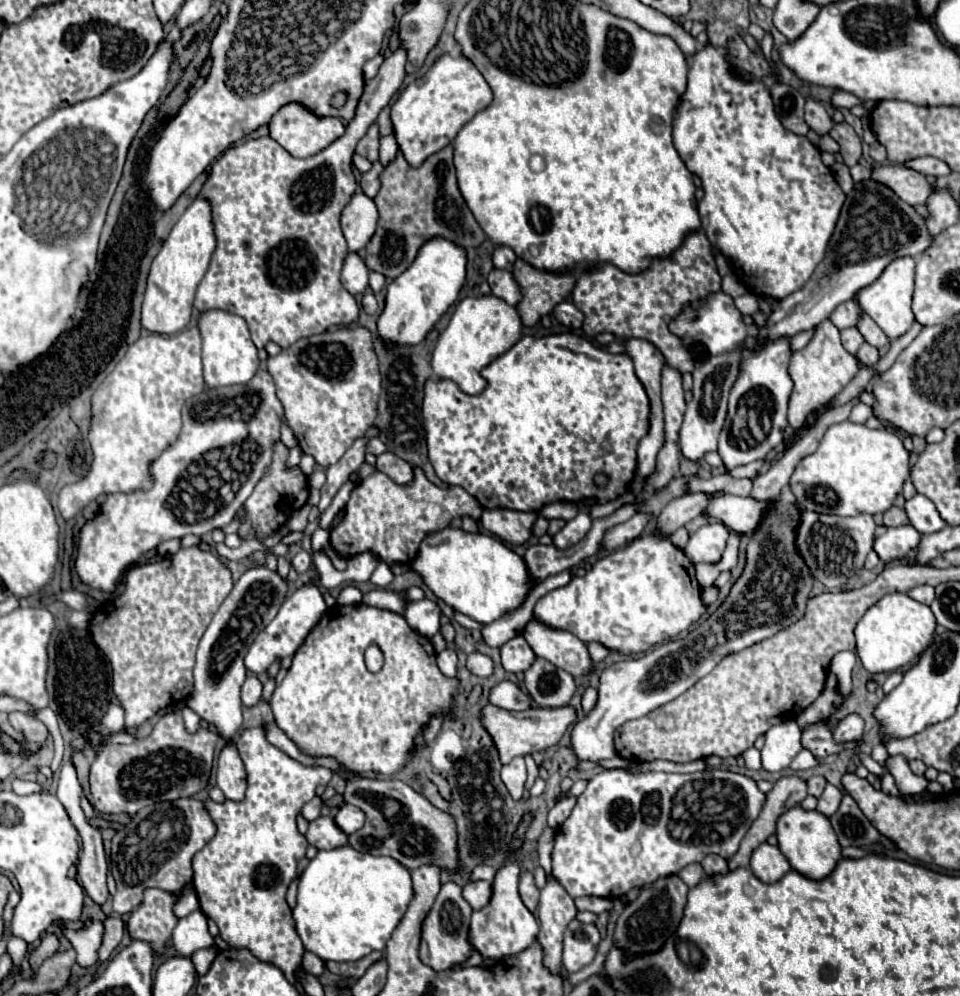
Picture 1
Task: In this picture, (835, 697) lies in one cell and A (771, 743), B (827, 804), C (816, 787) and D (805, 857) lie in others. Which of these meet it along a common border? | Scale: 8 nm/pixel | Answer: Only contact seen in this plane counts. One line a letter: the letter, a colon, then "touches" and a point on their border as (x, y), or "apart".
A: touches (798, 725)
B: apart
C: apart
D: apart

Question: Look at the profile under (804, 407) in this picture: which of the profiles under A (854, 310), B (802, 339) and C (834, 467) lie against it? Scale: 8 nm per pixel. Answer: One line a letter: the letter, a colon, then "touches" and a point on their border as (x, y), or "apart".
A: touches (834, 324)
B: touches (806, 344)
C: apart

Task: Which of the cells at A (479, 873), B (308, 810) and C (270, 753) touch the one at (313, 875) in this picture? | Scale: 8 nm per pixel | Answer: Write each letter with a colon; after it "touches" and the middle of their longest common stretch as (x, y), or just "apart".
A: apart
B: apart
C: touches (296, 931)

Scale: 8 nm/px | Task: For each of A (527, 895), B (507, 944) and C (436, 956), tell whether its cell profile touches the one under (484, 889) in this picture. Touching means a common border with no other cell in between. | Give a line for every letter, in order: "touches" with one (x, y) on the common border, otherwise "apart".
A: apart
B: touches (489, 899)
C: touches (466, 900)

